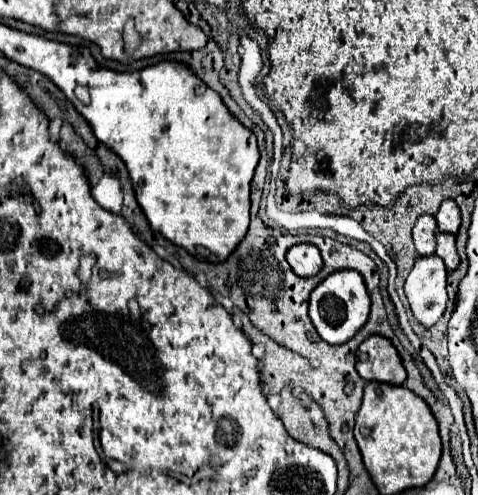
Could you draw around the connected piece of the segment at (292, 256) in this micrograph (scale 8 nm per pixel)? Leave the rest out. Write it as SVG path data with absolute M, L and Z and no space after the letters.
M296 244L288 250L286 258L298 276L314 276L322 268L320 250L314 244Z

